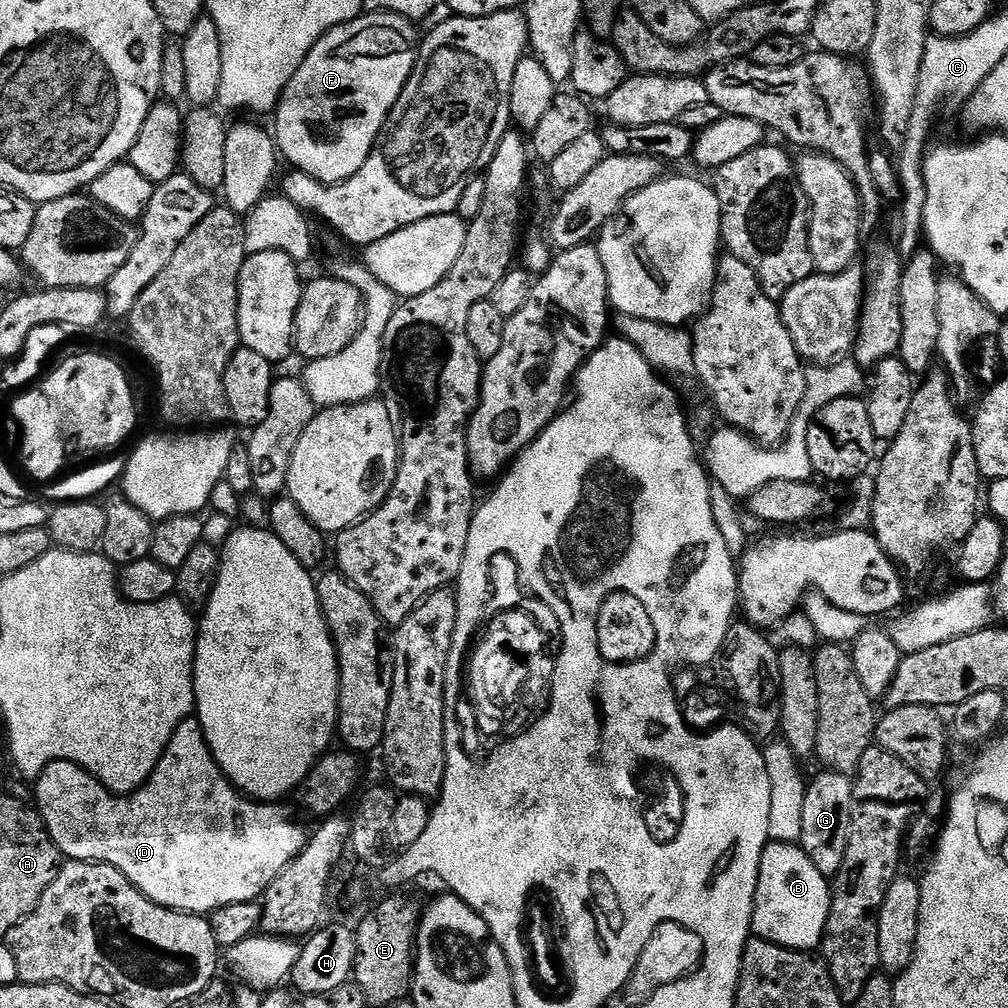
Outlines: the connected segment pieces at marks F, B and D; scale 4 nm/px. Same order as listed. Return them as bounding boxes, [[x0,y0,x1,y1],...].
[[274,12,417,184],[752,842,832,952],[34,718,306,914]]

